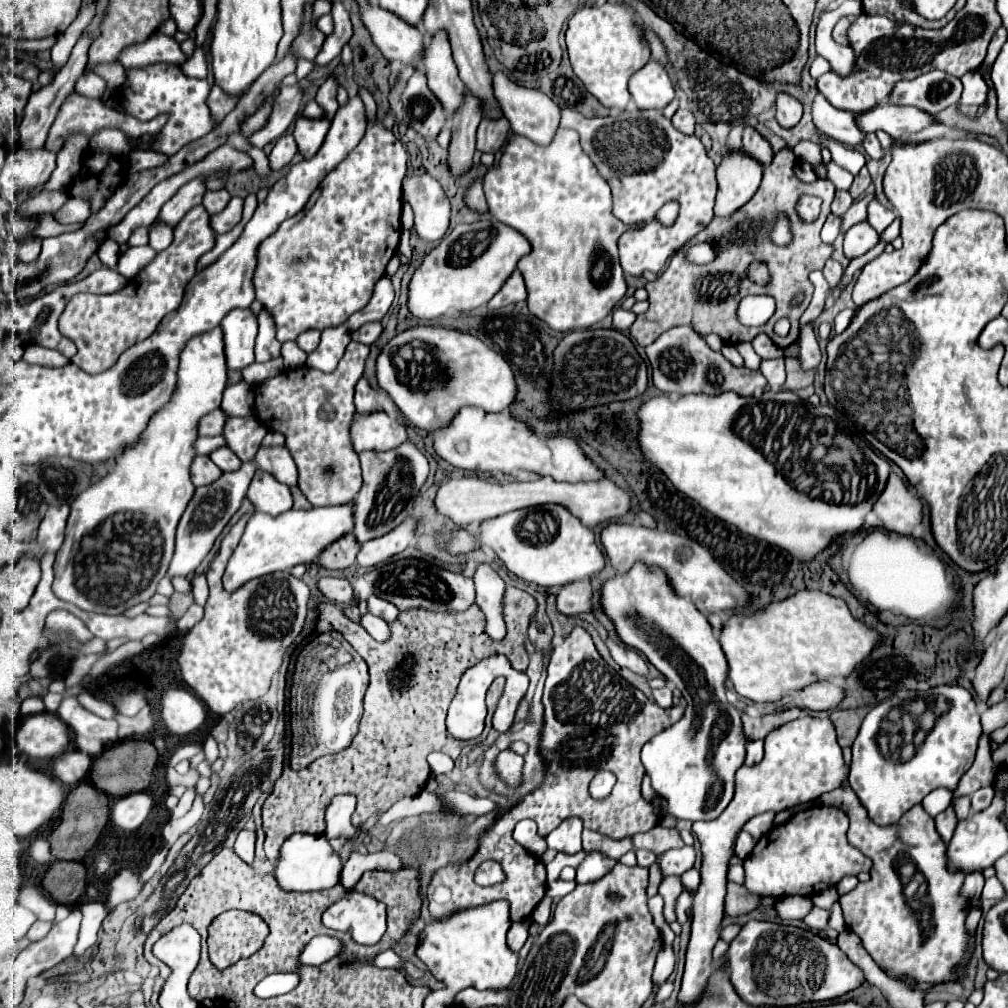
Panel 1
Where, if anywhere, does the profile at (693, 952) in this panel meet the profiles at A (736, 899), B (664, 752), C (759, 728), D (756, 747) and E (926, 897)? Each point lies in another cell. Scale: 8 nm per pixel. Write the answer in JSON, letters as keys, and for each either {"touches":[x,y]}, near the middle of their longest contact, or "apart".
{"A":{"touches":[725,897]},"B":{"touches":[703,820]},"C":{"touches":[780,726]},"D":{"touches":[762,757]},"E":{"touches":[828,792]}}

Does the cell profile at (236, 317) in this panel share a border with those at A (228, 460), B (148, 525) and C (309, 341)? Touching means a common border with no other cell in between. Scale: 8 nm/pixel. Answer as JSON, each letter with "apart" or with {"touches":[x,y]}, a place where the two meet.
{"A":"apart","B":{"touches":[224,347]},"C":"apart"}

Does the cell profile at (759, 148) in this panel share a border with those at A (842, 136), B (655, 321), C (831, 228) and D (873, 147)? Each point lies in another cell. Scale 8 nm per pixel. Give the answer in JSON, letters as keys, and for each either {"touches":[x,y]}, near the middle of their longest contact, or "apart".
{"A":"apart","B":{"touches":[770,161]},"C":"apart","D":"apart"}

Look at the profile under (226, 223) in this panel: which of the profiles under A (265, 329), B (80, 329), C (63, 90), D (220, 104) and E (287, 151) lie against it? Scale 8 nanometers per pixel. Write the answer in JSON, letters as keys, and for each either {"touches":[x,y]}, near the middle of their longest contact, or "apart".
{"A":"apart","B":{"touches":[211,226]},"C":"apart","D":"apart","E":"apart"}

